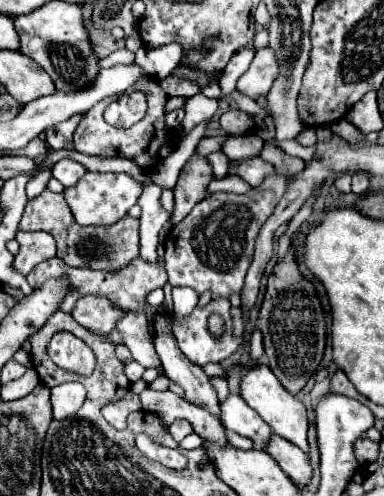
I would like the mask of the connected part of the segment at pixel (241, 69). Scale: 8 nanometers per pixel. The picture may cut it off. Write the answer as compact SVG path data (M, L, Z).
M245 47L245 49L237 51L237 55L233 55L233 59L227 63L227 67L223 71L223 77L219 81L221 91L223 91L221 97L227 97L235 89L237 79L249 69L253 55L255 55L255 49L251 49L251 47Z

